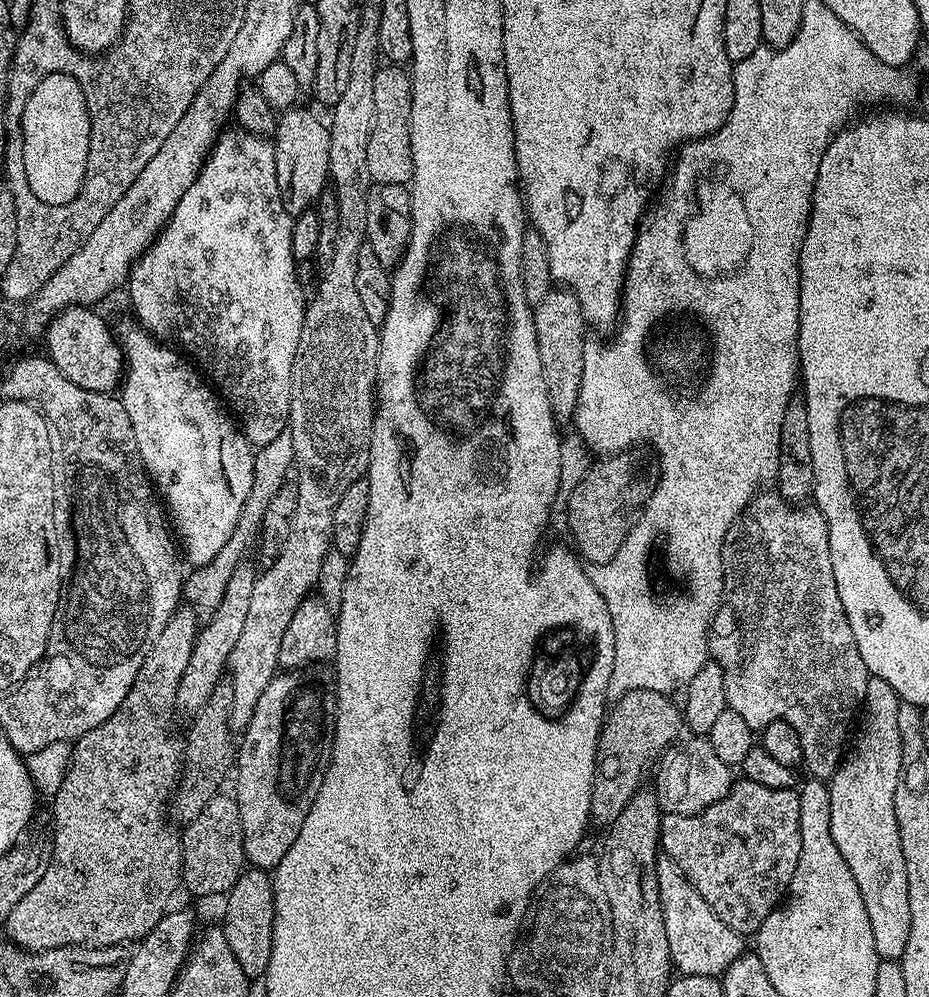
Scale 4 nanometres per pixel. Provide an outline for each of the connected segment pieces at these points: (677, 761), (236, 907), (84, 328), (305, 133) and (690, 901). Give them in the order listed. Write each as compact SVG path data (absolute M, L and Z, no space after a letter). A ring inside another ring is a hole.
M688 738L677 742L664 751L655 765L656 785L654 791L660 803L661 813L698 814L706 810L706 806L714 806L732 789L734 783L733 769L722 762L707 738Z
M245 867L227 898L226 918L222 922L226 942L230 942L230 950L234 950L238 966L242 966L242 974L246 974L249 981L259 981L266 974L266 966L270 966L270 950L274 942L272 877L265 869Z
M91 307L64 308L48 320L44 340L48 343L46 355L61 374L70 378L82 390L115 393L121 387L124 369L124 349L108 329L108 324Z
M293 106L281 111L272 135L275 176L282 202L292 217L309 211L325 193L329 181L329 127L308 108ZM325 186L325 187L324 187Z
M666 855L656 861L656 877L658 878L658 894L662 918L666 922L666 942L670 942L670 958L673 969L680 976L714 976L723 977L724 971L734 962L734 958L745 955L745 937L735 932L710 906L706 906L706 898L690 886L690 882L678 870L678 866Z

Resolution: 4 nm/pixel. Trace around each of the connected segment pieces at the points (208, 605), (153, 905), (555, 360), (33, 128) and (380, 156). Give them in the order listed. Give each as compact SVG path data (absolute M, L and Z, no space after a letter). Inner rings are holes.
M285 434L274 438L263 447L263 450L257 451L253 455L255 462L254 482L250 488L250 493L246 496L246 502L242 504L242 511L239 515L238 522L235 523L234 534L226 540L226 545L214 556L208 564L195 567L192 573L182 582L183 599L201 615L209 615L220 605L223 594L226 592L226 583L230 582L230 577L238 565L242 564L252 550L253 552L259 545L259 536L262 528L263 515L266 514L267 507L274 500L278 490L285 487L287 476L290 476L291 470L295 463L293 454L293 438L290 434Z
M177 607L176 612L166 622L162 634L158 634L158 638L152 640L150 650L146 650L146 658L138 670L138 678L134 678L134 686L130 686L130 694L126 694L126 698L122 698L122 706L118 706L118 710L114 710L114 714L110 714L110 718L106 718L106 722L102 722L102 726L90 730L85 736L75 741L68 773L65 775L61 788L51 801L53 802L52 824L50 823L52 861L50 866L46 866L46 874L42 874L38 886L34 886L34 890L30 890L30 894L26 894L26 898L22 898L22 902L18 902L18 906L14 906L14 910L10 910L10 914L6 917L6 924L8 924L7 939L11 943L27 948L30 952L45 952L55 948L74 948L77 946L112 950L115 949L115 944L130 943L129 945L131 945L133 942L143 940L145 934L154 930L154 926L164 916L164 913L169 911L171 904L168 903L171 902L176 887L179 889L182 884L180 878L182 850L180 849L181 833L175 827L172 827L173 829L168 828L170 820L166 815L166 805L169 803L172 793L175 792L176 785L180 782L180 769L184 763L181 737L178 738L172 733L172 716L177 715L178 682L182 682L182 673L186 670L186 662L190 662L190 650L196 641L198 631L196 619L198 619L197 613L191 607Z
M556 286L548 291L546 298L532 309L534 334L538 342L538 354L542 354L542 374L546 378L546 390L550 394L550 406L558 422L571 421L578 406L578 390L582 386L584 365L584 328L586 321L582 306L567 287Z
M54 72L46 78L40 80L24 107L20 122L20 141L22 142L22 166L26 166L26 182L30 182L30 190L34 194L34 198L38 198L38 202L46 202L50 206L62 206L66 202L70 202L78 194L78 190L84 181L86 174L86 158L90 154L90 118L87 120L72 120L78 118L78 102L85 102L85 94L81 88L81 84L72 76L65 72Z
M388 62L378 68L374 74L374 103L377 112L374 114L374 126L370 130L370 142L366 146L366 166L370 166L370 178L373 184L407 185L412 178L412 78L401 65Z

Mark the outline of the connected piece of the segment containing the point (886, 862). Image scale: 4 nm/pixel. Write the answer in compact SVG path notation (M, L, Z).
M869 675L866 682L866 694L859 717L860 729L855 729L850 740L850 747L845 751L840 765L836 768L832 779L827 781L830 790L830 838L834 838L834 846L846 858L846 866L850 866L850 874L854 874L854 882L858 882L858 891L862 893L862 902L866 902L866 918L870 918L870 931L874 934L874 950L881 960L899 961L900 955L906 950L906 942L910 942L910 889L906 886L906 858L902 858L902 838L898 838L898 818L894 818L894 790L900 788L900 771L902 770L902 734L898 734L898 710L902 701L890 682L882 682L882 678Z

